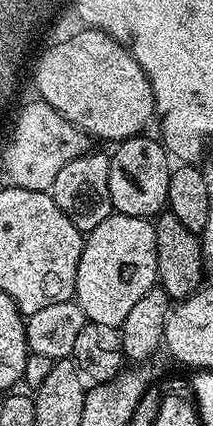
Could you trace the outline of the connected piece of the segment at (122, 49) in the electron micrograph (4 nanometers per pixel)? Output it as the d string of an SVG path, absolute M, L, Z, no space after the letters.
M82 28L79 34L50 46L38 58L34 66L34 86L38 89L37 97L43 102L52 104L64 120L73 126L79 126L93 139L112 140L119 142L126 138L137 137L155 117L154 93L152 84L134 59L133 53L123 43L108 36L102 30Z

